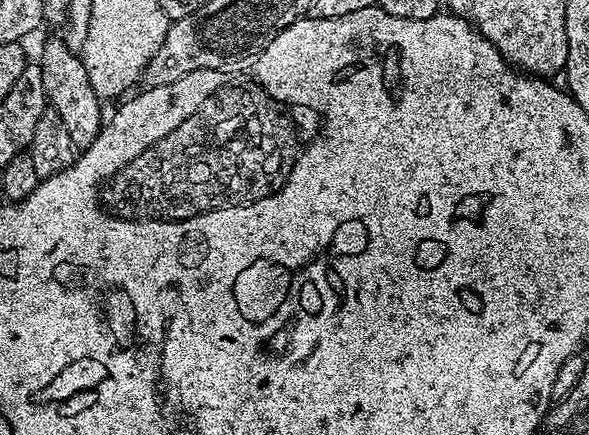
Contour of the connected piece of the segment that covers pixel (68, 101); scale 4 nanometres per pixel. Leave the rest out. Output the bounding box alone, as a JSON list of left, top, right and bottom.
[38,39,102,151]

